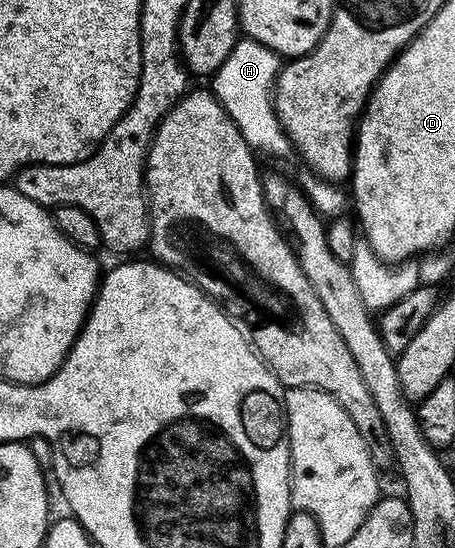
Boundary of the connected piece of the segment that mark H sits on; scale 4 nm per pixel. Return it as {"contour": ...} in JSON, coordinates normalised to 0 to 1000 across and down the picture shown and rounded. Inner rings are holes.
{"contour":[[[527,69],[512,91],[503,91],[503,106],[495,106],[490,119],[473,130],[468,166],[503,215],[512,215],[521,237],[530,237],[547,268],[563,279],[580,277],[587,285],[622,292],[631,283],[642,283],[644,272],[640,254],[626,245],[604,206],[600,170],[615,122],[618,104],[611,95],[591,91],[591,84],[563,73]]]}

